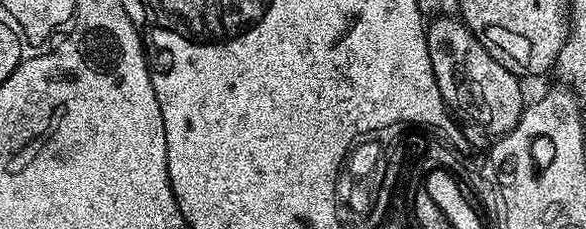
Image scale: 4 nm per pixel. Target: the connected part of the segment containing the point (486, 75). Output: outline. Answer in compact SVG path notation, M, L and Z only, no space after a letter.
M436 16L427 23L430 64L434 68L434 80L438 80L438 92L442 92L449 111L461 114L480 126L485 126L492 136L510 132L522 116L526 105L521 79L511 74L471 34L459 17Z

